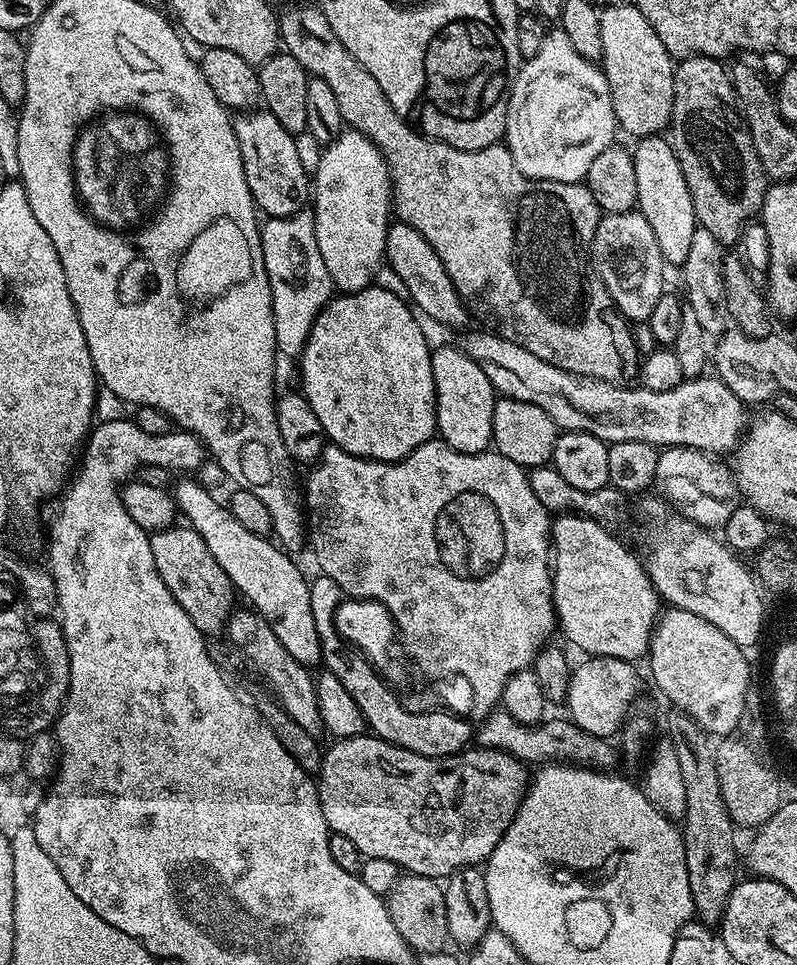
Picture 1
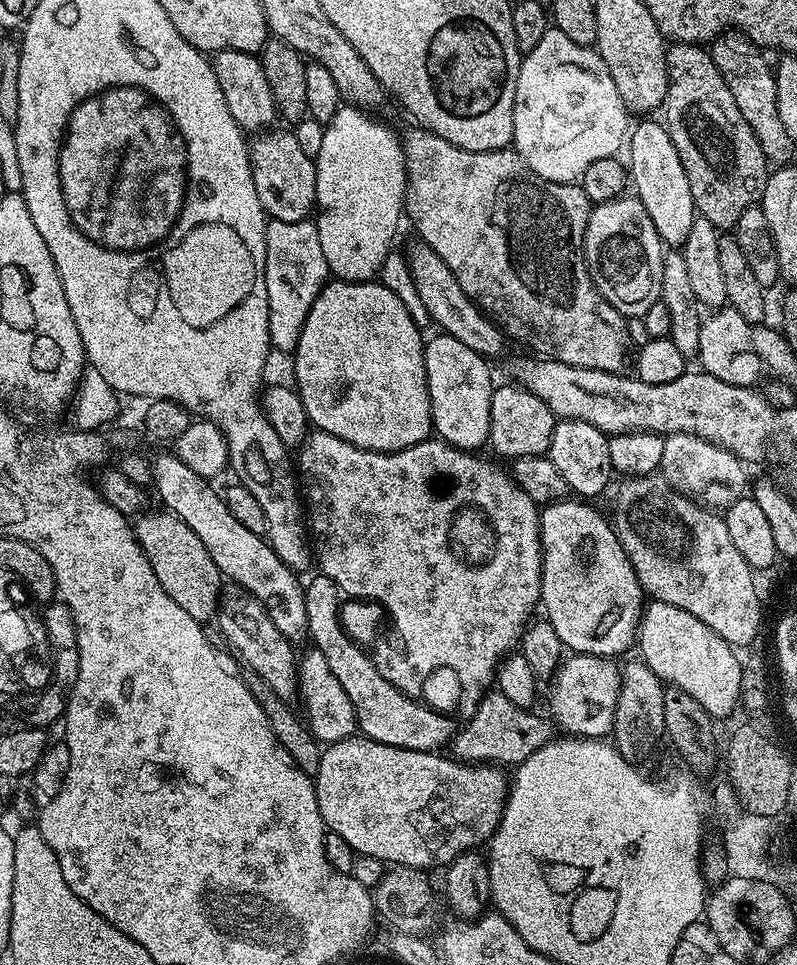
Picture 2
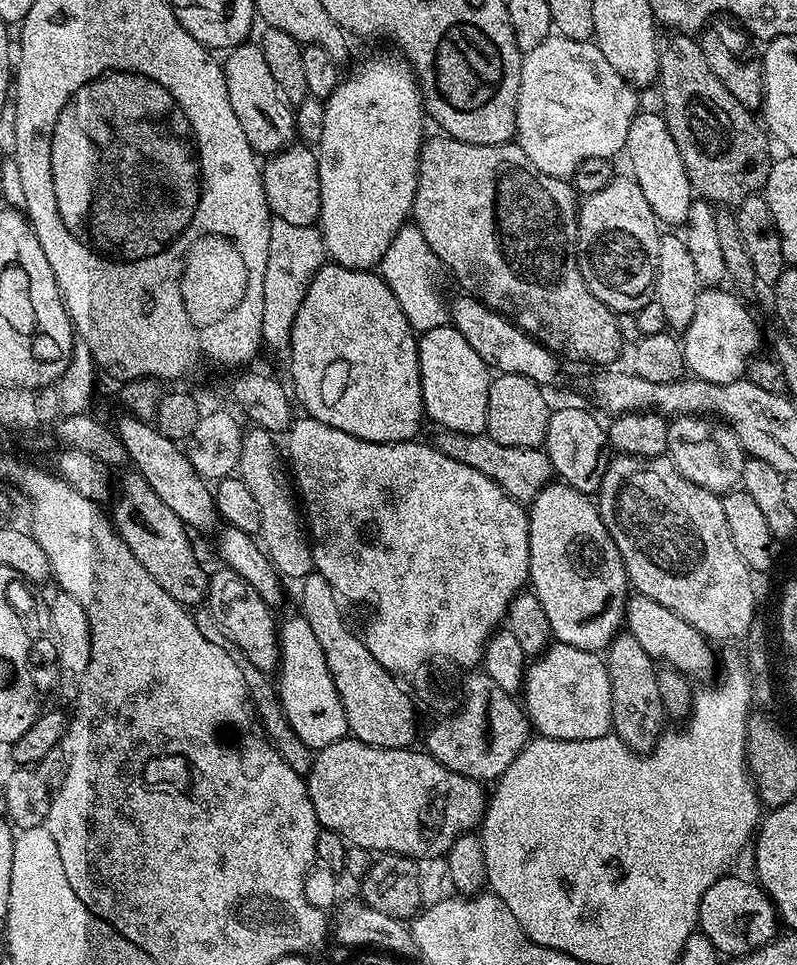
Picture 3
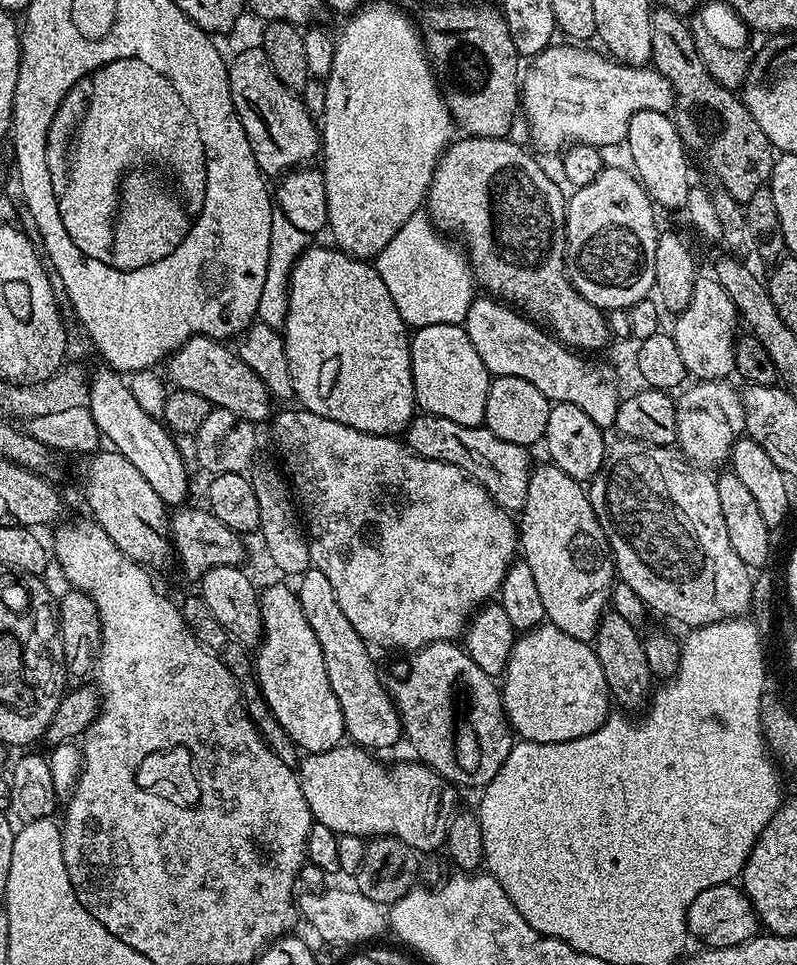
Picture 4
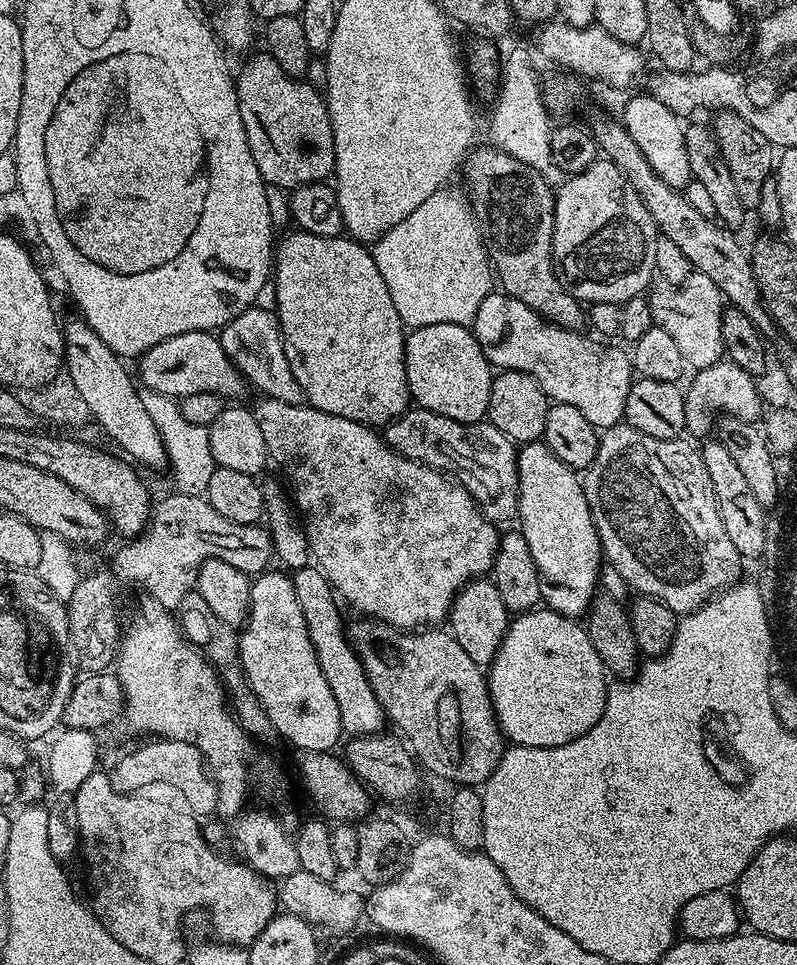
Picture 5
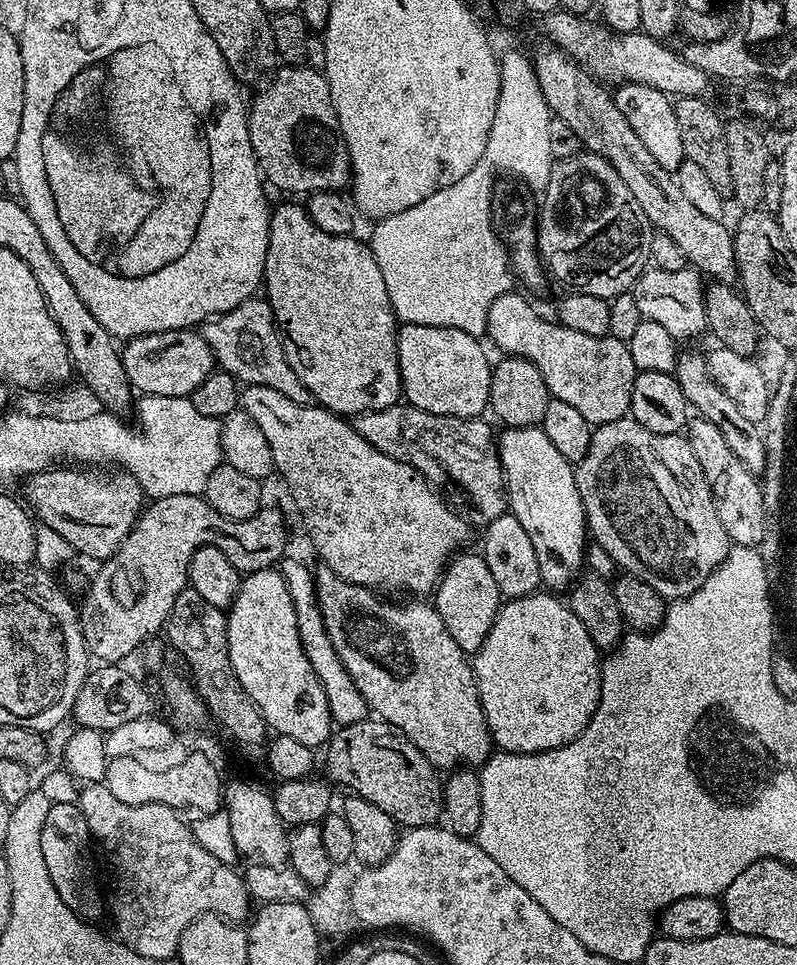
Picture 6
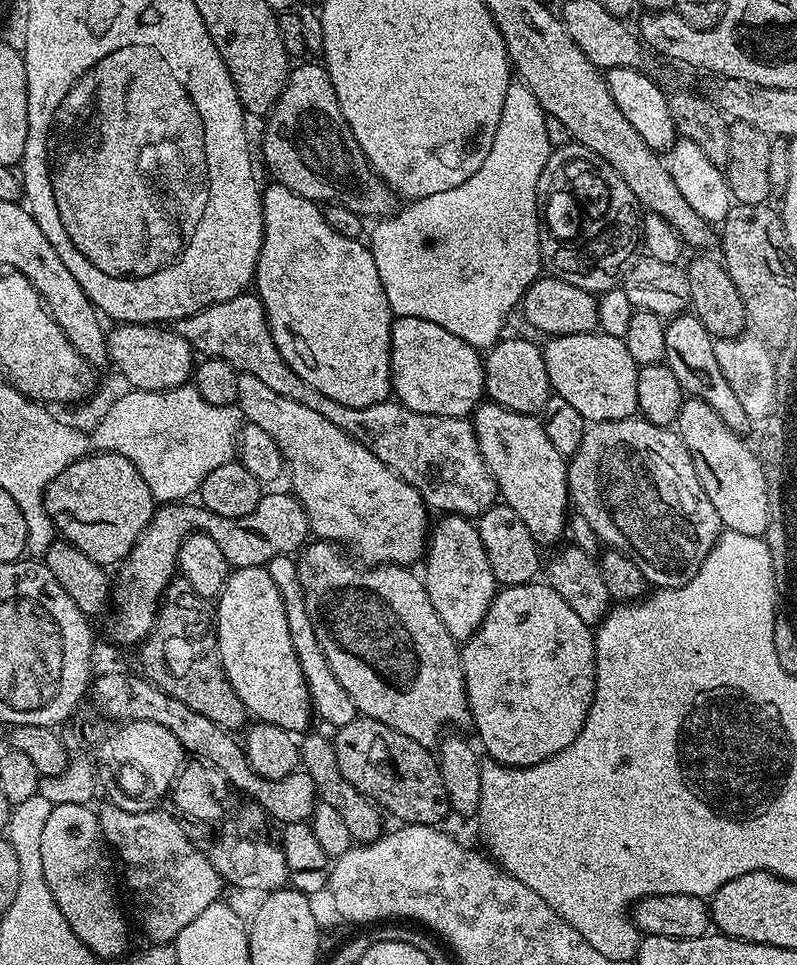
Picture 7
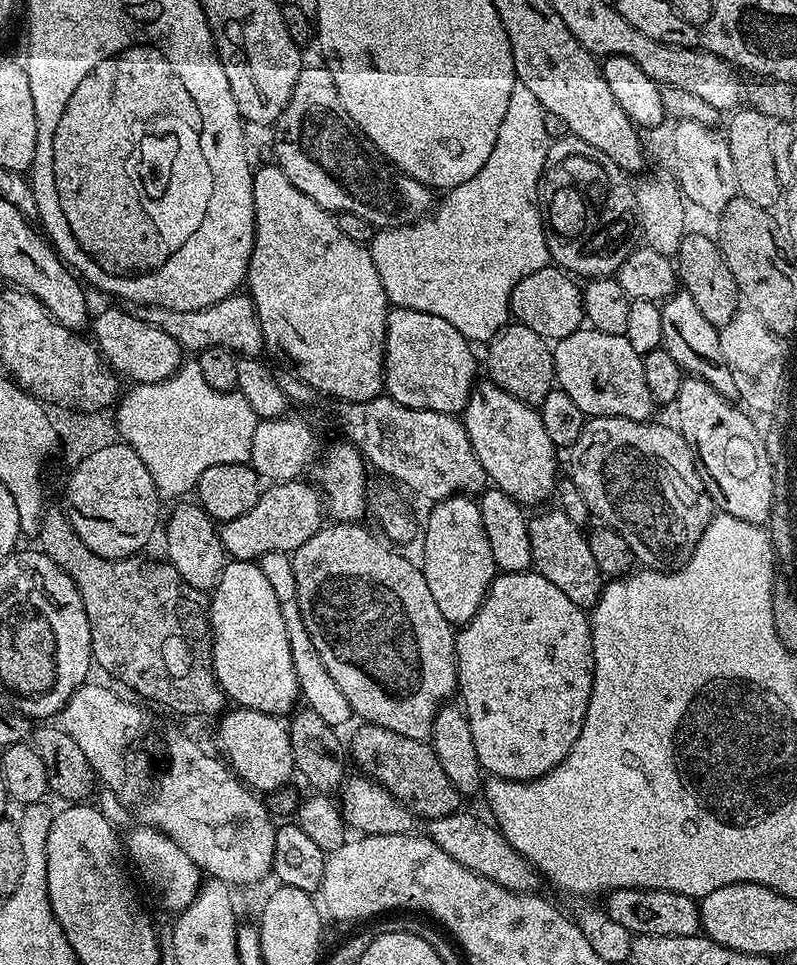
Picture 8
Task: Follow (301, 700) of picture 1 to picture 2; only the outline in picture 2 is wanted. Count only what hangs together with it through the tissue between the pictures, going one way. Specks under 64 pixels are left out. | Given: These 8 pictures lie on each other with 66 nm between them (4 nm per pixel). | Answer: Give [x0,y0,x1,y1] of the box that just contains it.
[218,587,298,701]

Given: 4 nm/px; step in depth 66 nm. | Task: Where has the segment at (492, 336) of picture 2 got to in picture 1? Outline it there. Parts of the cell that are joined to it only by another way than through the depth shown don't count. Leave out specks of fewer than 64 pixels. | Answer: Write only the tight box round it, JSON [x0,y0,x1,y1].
[386,223,470,328]

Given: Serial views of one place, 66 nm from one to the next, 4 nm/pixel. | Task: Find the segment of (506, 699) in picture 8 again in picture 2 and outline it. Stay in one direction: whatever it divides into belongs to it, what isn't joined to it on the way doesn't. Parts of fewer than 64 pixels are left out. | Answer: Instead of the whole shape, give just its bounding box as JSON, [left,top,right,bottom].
[550,654,620,738]

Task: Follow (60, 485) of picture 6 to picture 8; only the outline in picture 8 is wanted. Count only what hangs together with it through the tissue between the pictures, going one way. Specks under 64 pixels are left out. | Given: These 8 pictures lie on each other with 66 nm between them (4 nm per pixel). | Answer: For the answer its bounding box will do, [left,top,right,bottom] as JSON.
[68,442,162,560]

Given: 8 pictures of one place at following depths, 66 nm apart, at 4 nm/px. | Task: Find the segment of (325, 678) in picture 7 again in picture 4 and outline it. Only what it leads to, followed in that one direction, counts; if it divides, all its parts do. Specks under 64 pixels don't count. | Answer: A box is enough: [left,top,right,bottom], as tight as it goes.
[294,567,402,750]

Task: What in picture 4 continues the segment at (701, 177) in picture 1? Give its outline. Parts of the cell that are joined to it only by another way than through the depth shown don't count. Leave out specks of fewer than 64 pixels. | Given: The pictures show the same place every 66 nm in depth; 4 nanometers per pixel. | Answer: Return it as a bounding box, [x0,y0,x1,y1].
[651,6,774,202]

